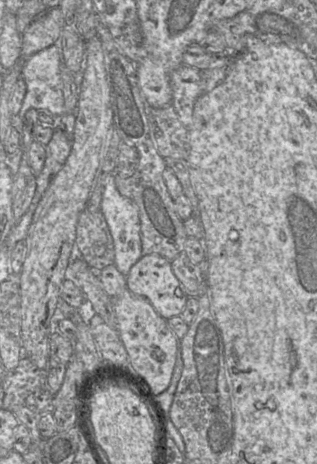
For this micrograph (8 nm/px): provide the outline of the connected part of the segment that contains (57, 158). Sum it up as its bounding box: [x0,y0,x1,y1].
[31,129,72,204]

